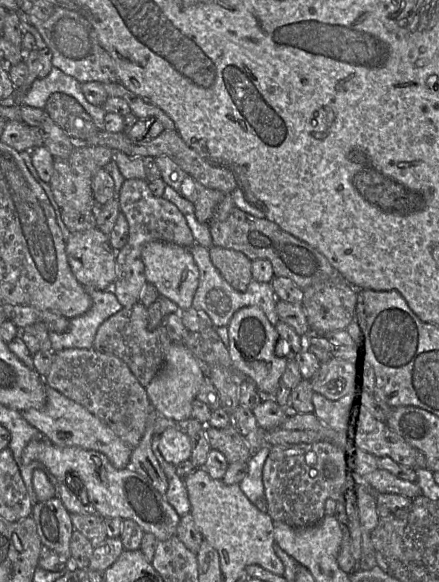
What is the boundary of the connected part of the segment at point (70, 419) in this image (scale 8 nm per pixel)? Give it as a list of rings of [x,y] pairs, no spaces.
[[[45,385],[46,403],[40,409],[22,411],[23,418],[38,429],[54,445],[59,447],[80,447],[103,453],[119,470],[127,469],[133,449],[122,441],[101,419],[85,407],[69,399],[56,389]]]

